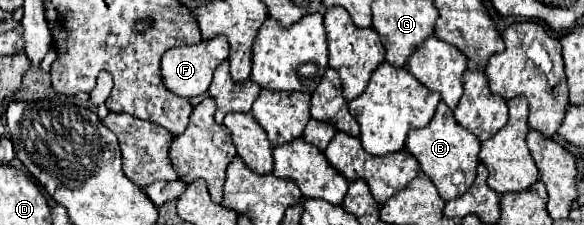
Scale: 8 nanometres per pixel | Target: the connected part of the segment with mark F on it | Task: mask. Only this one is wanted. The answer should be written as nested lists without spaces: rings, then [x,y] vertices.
[[[216,36],[212,40],[202,40],[192,46],[174,46],[164,52],[162,56],[162,78],[168,90],[184,96],[184,98],[194,98],[198,94],[204,94],[212,82],[212,74],[220,62],[228,58],[230,44],[226,36]]]

